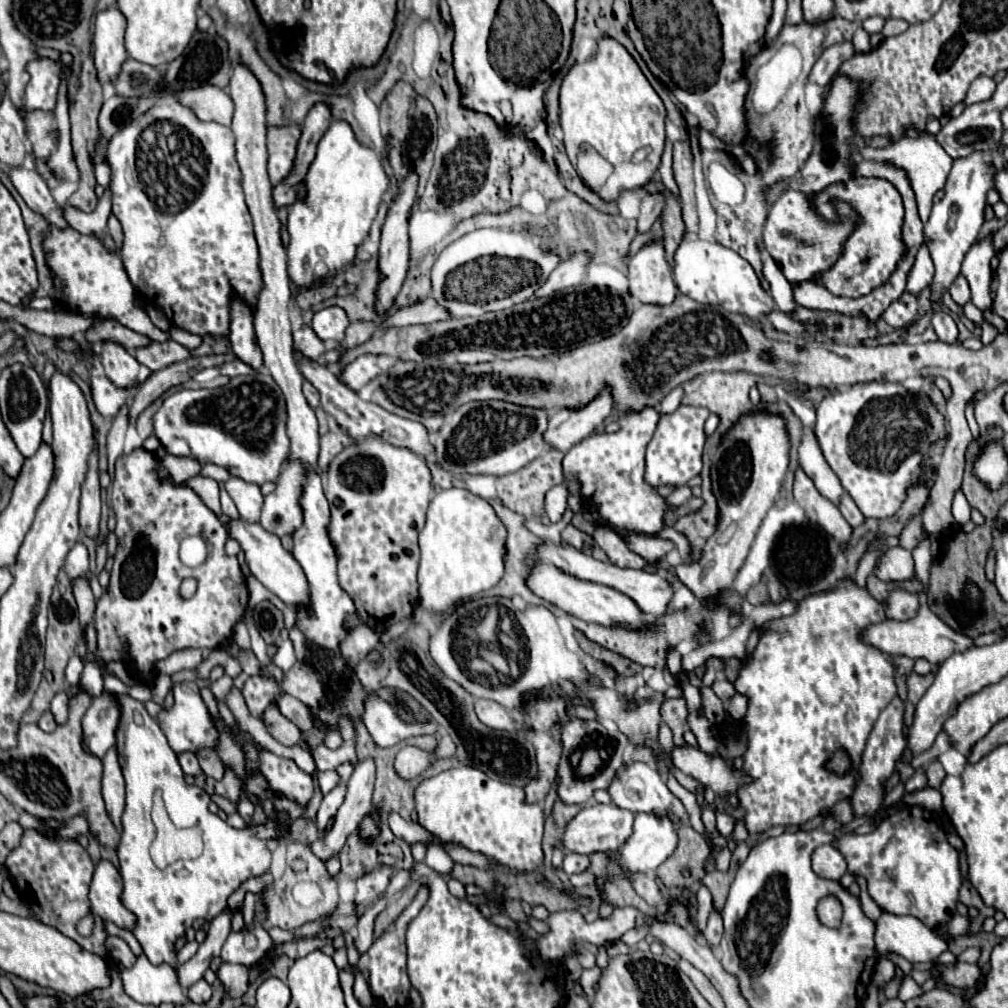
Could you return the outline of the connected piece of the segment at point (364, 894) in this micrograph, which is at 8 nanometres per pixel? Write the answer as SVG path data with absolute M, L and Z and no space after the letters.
M382 865L380 869L376 869L372 873L366 873L364 877L360 877L356 881L358 891L356 891L356 899L354 901L358 903L358 907L362 907L362 911L370 903L374 903L374 899L378 899L378 895L384 893L384 889L390 883L390 877L392 877L392 869L388 865Z

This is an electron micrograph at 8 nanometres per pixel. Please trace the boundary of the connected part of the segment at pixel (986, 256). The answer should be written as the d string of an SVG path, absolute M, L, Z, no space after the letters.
M990 234L983 240L974 243L974 247L964 255L962 261L962 269L960 275L966 277L966 281L970 283L972 289L972 303L984 311L992 305L990 299L990 277L992 277L992 269L990 269L990 261L994 257L994 249L992 249L992 237Z

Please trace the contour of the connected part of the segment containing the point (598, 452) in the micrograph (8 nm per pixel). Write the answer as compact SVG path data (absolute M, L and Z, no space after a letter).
M644 407L636 413L624 411L616 433L590 435L574 445L564 457L566 479L580 481L584 501L594 505L596 511L614 527L624 527L646 535L654 535L662 529L662 517L670 505L644 481L644 451L660 417L658 407Z

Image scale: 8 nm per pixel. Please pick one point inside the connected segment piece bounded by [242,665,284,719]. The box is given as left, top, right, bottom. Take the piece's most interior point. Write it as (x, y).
(260, 692)

